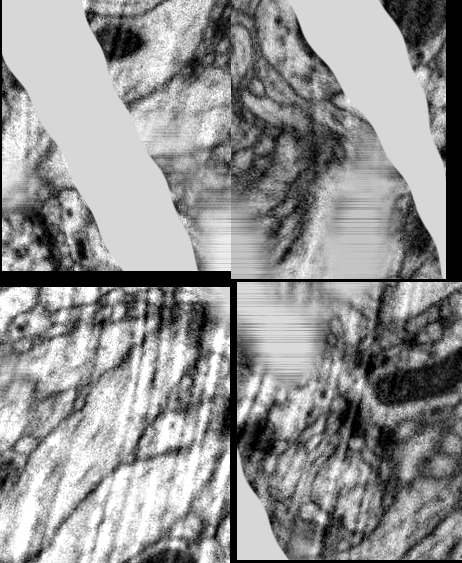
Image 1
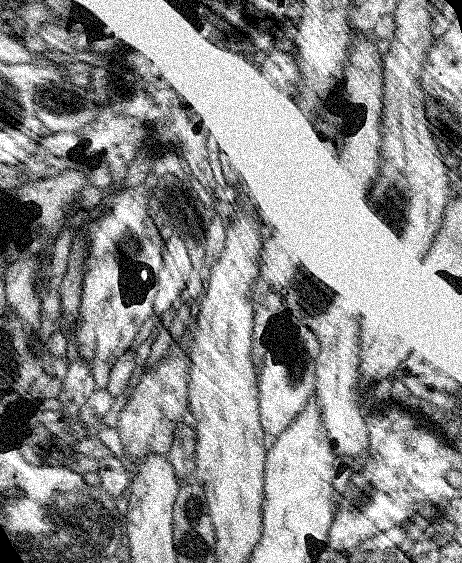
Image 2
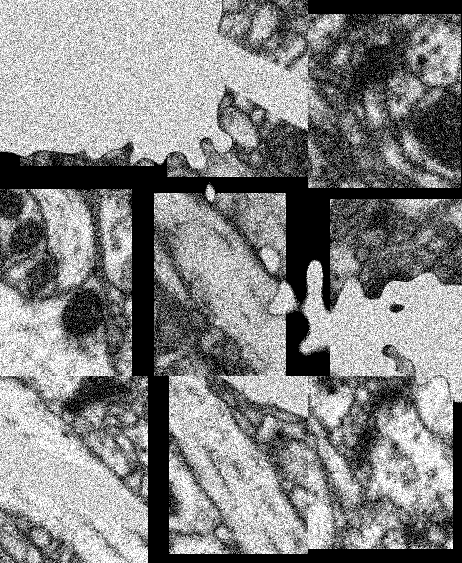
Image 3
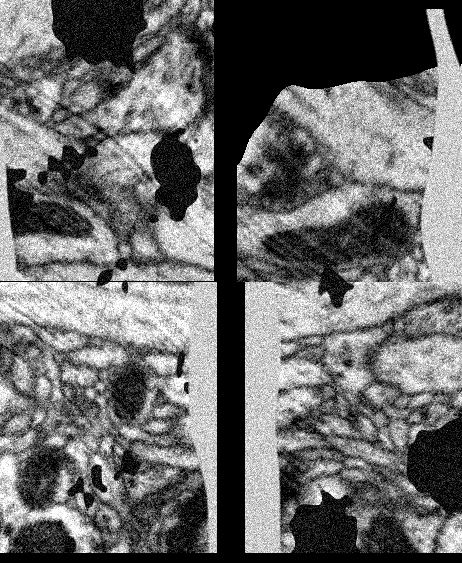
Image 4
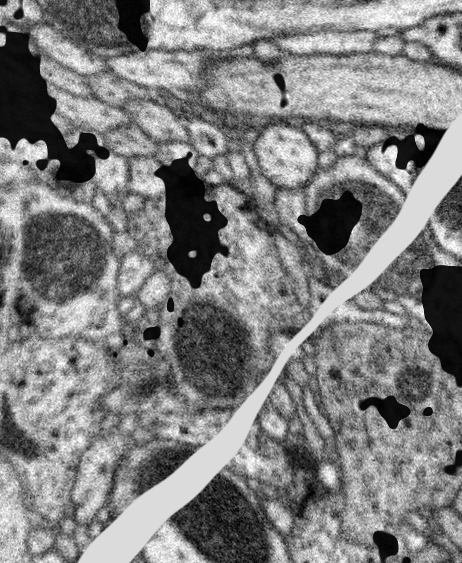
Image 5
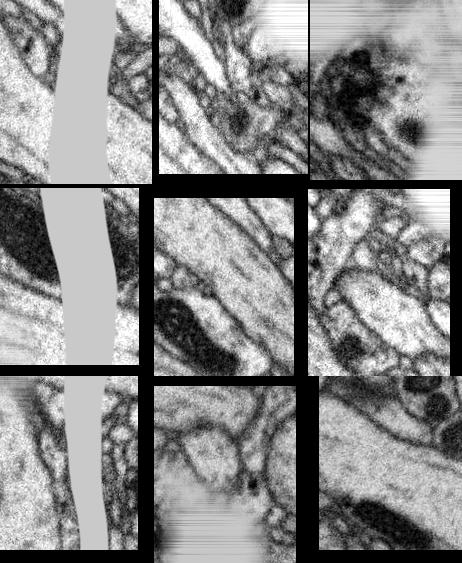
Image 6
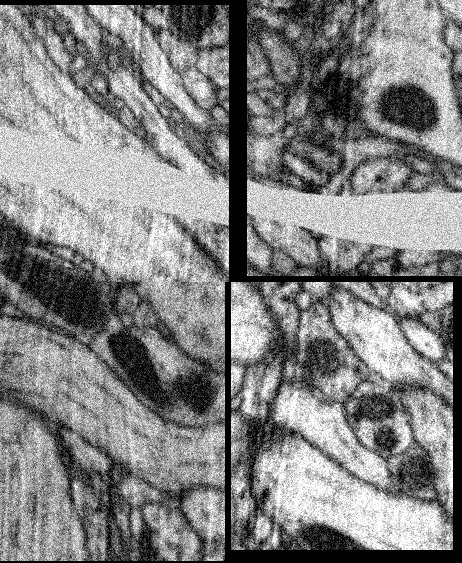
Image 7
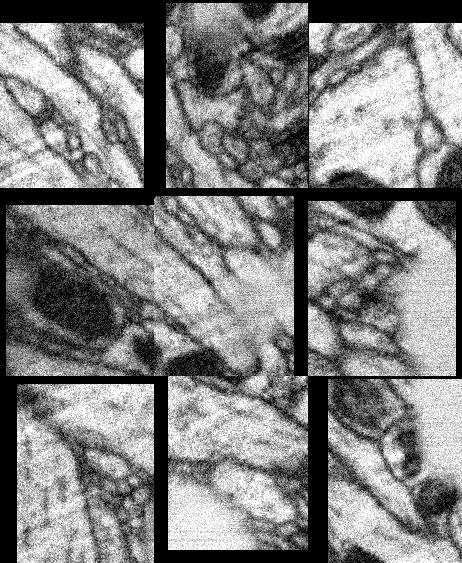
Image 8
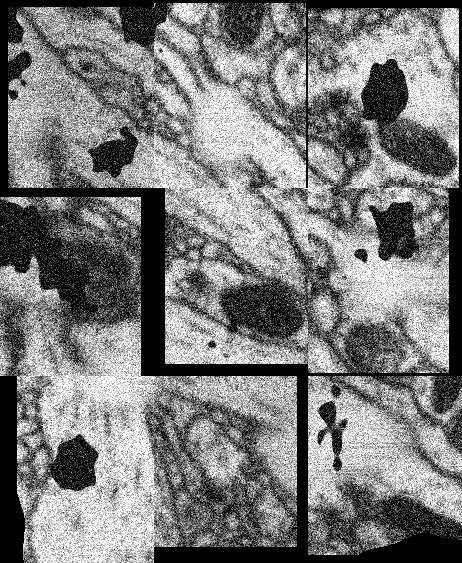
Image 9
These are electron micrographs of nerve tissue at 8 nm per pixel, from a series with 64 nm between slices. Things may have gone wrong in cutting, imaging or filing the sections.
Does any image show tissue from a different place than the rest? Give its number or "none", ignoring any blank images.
5

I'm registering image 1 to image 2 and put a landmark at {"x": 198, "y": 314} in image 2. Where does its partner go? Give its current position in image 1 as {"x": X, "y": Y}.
{"x": 149, "y": 321}

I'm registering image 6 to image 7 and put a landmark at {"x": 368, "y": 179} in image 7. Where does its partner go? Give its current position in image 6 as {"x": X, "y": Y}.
{"x": 362, "y": 201}

